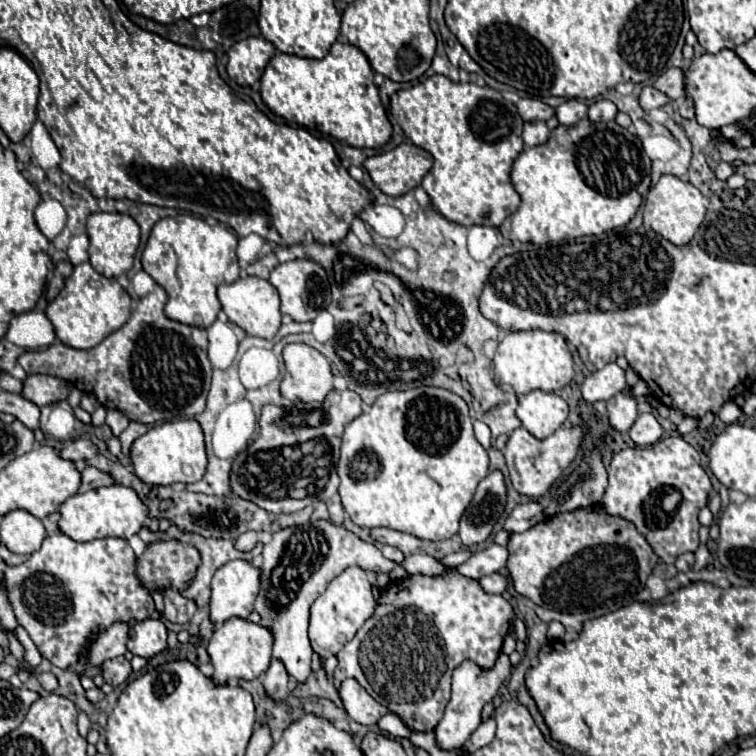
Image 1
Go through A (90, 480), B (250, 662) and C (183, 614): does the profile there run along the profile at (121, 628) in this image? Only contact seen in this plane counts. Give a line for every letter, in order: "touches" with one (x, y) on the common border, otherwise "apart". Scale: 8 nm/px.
A: apart
B: apart
C: apart

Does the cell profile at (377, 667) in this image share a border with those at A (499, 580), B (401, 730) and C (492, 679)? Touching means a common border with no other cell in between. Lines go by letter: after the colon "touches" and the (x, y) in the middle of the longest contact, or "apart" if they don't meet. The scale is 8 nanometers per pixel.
A: touches (486, 591)
B: touches (401, 719)
C: touches (451, 679)

